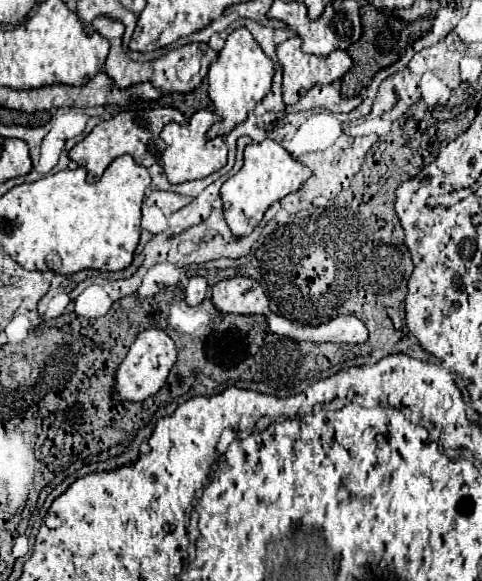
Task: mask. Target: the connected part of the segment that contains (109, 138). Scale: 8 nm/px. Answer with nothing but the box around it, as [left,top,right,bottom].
[68,108,186,182]

